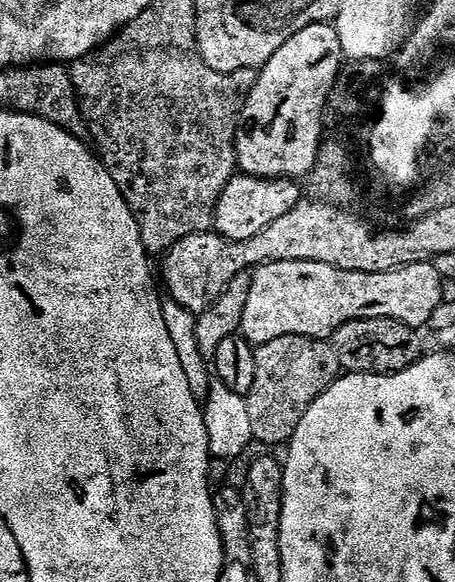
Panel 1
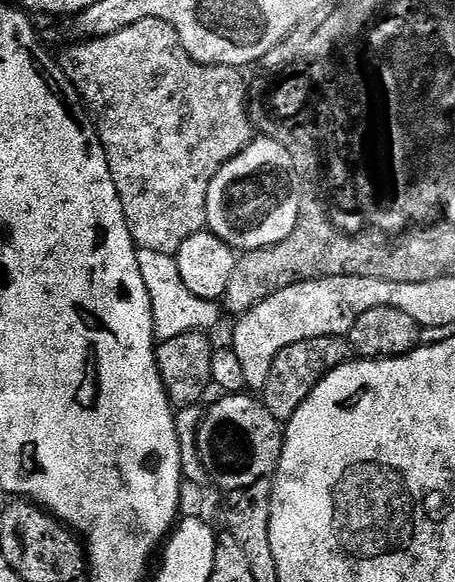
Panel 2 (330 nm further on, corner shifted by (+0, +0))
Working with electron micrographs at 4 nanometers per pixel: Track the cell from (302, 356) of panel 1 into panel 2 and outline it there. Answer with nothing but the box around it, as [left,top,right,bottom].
[262,336,353,421]

